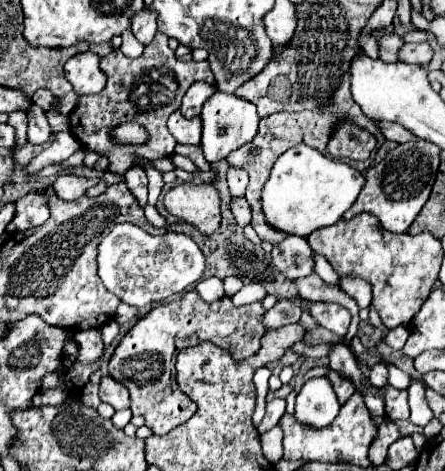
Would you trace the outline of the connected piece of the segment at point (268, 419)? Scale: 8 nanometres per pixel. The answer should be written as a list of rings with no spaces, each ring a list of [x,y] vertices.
[[[275,398],[266,405],[266,414],[264,419],[260,421],[260,425],[256,427],[258,433],[266,433],[268,429],[272,429],[274,425],[278,425],[278,419],[282,417],[286,412],[286,401],[282,398]]]

